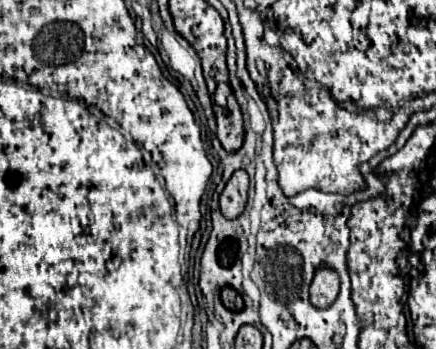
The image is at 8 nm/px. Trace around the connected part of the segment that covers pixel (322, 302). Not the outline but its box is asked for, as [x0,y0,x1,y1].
[310,266,340,308]

